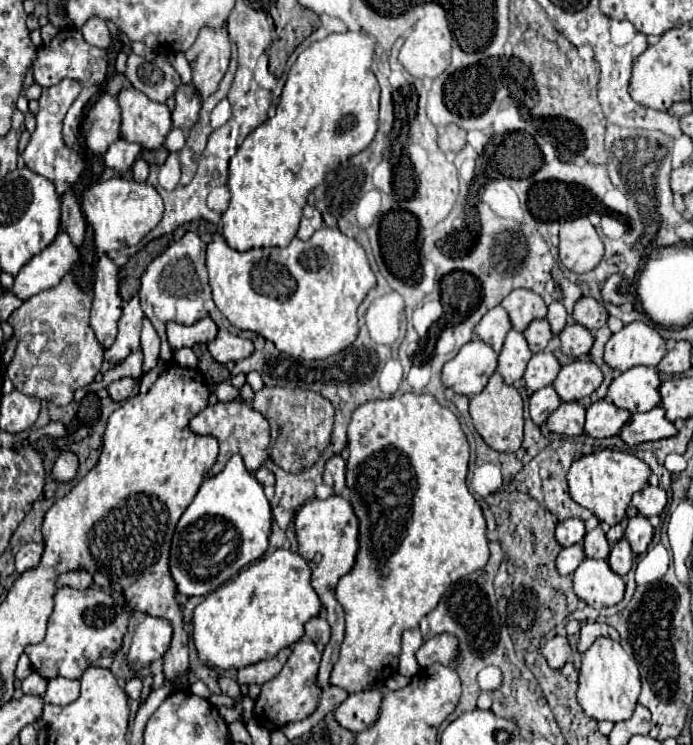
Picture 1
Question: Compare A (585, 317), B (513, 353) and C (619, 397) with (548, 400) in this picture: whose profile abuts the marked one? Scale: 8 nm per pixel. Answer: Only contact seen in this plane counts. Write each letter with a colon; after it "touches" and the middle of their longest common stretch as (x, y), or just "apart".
A: apart
B: apart
C: apart

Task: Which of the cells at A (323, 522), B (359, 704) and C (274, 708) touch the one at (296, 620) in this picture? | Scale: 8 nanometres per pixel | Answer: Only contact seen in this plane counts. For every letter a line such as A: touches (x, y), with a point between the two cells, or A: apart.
A: touches (310, 581)
B: apart
C: touches (296, 641)

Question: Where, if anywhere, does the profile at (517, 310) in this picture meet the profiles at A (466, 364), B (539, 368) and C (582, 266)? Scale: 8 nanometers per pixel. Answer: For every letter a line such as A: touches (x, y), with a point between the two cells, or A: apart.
A: apart
B: apart
C: apart

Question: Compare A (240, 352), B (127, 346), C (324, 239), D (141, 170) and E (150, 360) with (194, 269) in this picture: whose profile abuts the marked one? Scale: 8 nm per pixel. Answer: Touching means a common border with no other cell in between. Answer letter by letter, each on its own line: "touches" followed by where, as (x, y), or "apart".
A: touches (229, 331)
B: touches (140, 306)
C: touches (212, 295)
D: apart
E: touches (151, 323)

